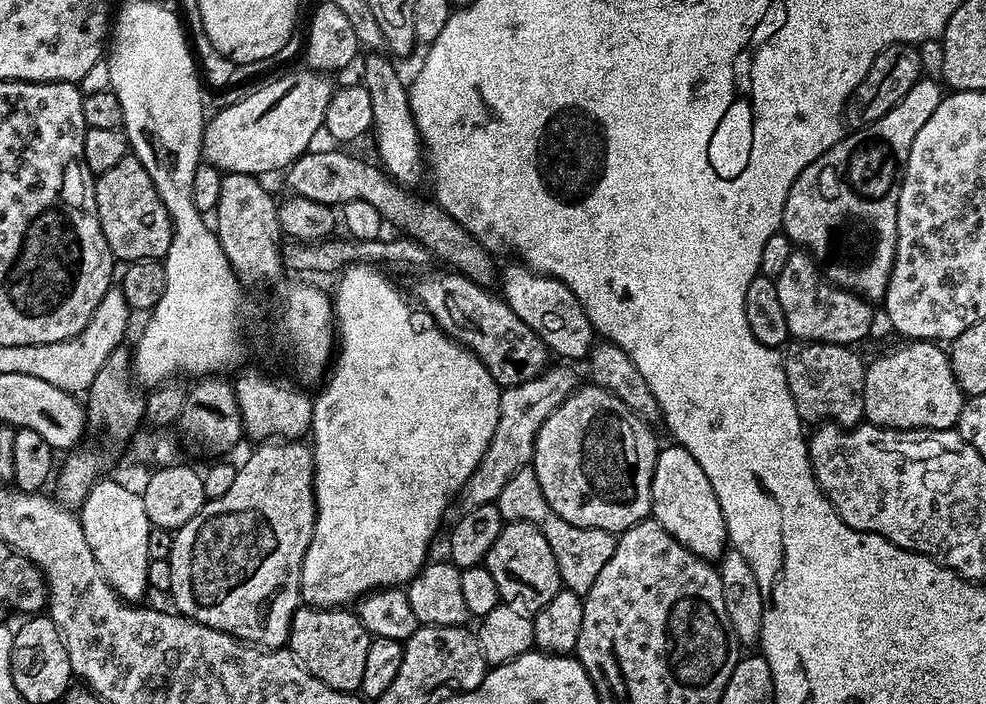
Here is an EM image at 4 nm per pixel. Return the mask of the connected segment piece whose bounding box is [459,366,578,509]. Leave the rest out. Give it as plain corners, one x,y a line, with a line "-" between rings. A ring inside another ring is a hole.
548,366
540,375
522,382
518,386
510,386
500,393
500,413
498,414
498,430
494,430
494,438
490,438
490,446
486,446
486,454
482,454
482,462
470,474
459,499
464,500
465,509
477,508
483,504
491,504
502,494
502,486
520,468
527,468
532,463
532,451
538,430
554,410
568,399
578,387
576,376
571,367
553,368

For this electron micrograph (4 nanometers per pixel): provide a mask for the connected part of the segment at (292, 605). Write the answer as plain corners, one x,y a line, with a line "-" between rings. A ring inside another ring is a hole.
277,438
271,442
257,443
253,448
256,449
249,454
248,461
237,467
236,477
230,490
226,490
226,494
222,494
222,498
214,498
205,502
202,510
198,510
198,514
194,514
194,518
190,518
190,522
186,522
186,526
175,529
172,549
167,559
170,566
170,586
172,587
170,599
176,603
174,605
175,611
181,616
187,616
189,620
197,620
200,624
235,636
237,640
243,640
253,646
263,646
265,649
275,650
287,645
288,631
292,629
292,616
302,604
304,555
312,541
316,522
316,495
314,494
316,463
312,457
311,447
300,440

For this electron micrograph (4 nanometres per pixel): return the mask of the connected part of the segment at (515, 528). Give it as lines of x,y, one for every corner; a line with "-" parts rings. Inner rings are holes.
514,520
501,527
494,546
490,546
483,567
494,574
494,582
498,582
498,590
503,603
519,606
524,610
538,610
554,598
562,590
558,562
554,558
554,550
550,550
550,542
534,526
525,520

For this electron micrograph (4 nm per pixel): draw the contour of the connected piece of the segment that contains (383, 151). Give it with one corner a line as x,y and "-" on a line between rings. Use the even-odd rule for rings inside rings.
368,54
364,60
364,89
370,94
370,106
374,106
372,126
376,136
376,152
380,155
379,163
385,172
398,184
416,186
426,176
426,153
420,139
420,131
412,117
412,107
408,101
406,80
391,64
393,61
384,54

